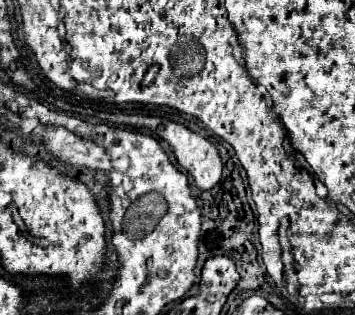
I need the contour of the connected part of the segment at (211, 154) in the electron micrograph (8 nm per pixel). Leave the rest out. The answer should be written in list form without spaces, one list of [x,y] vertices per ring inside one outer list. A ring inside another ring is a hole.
[[[132,115],[132,125],[134,125],[134,127],[144,127],[144,129],[146,129],[146,125],[158,125],[158,127],[156,127],[156,135],[158,135],[160,139],[164,139],[164,141],[174,149],[174,155],[176,155],[178,163],[194,177],[194,183],[196,183],[198,189],[208,191],[208,189],[212,189],[212,187],[220,181],[220,177],[222,177],[222,167],[224,167],[224,165],[222,165],[222,159],[220,159],[220,155],[218,155],[218,149],[216,149],[208,139],[204,139],[204,137],[192,133],[190,129],[186,129],[186,127],[180,125],[180,123],[174,123],[174,121],[168,121],[168,119],[160,119],[160,117]]]

